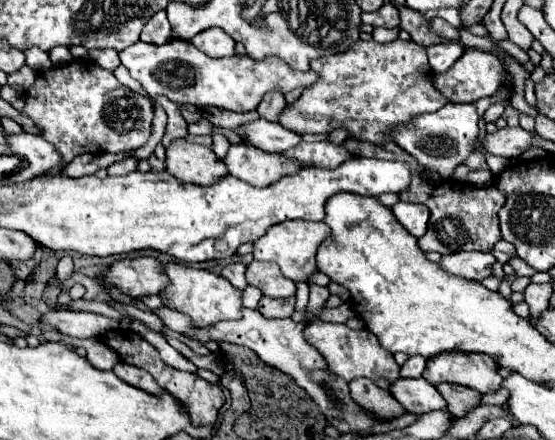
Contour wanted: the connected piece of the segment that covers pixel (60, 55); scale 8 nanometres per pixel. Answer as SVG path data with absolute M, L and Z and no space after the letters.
M54 46L54 48L50 50L50 60L52 60L54 66L62 66L62 64L68 64L68 62L72 60L72 54L70 54L70 50L64 48L64 46Z

